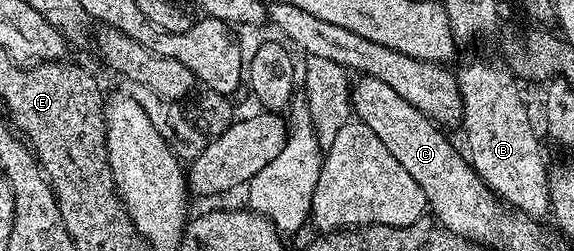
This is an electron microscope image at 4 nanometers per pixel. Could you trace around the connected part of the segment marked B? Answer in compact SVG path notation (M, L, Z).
M475 59L465 64L460 70L457 71L458 87L463 105L463 119L461 122L461 129L465 131L465 141L467 143L467 157L470 164L475 168L475 171L485 181L485 185L490 191L495 192L500 199L509 207L514 207L515 210L520 211L523 215L527 215L530 219L539 221L542 220L542 215L545 216L551 210L551 177L549 174L549 166L547 167L547 159L543 156L543 147L539 144L539 135L535 132L535 127L531 124L531 115L527 112L527 103L523 100L523 95L519 92L521 86L520 80L514 73L511 72L510 66L506 62L500 61L498 63L495 59Z

